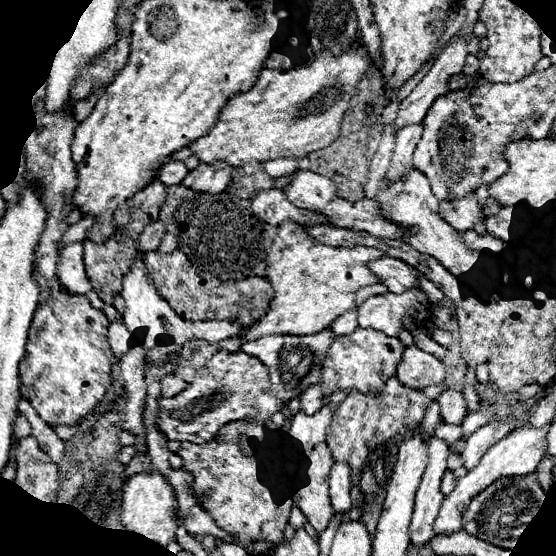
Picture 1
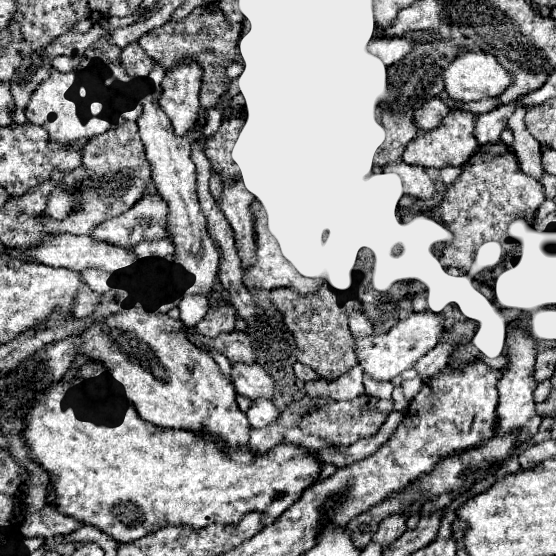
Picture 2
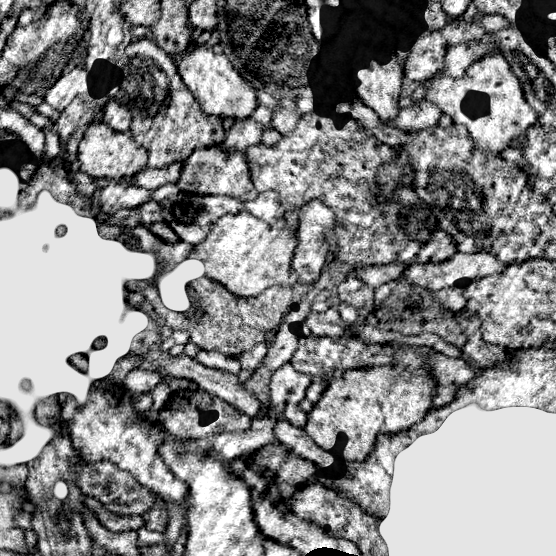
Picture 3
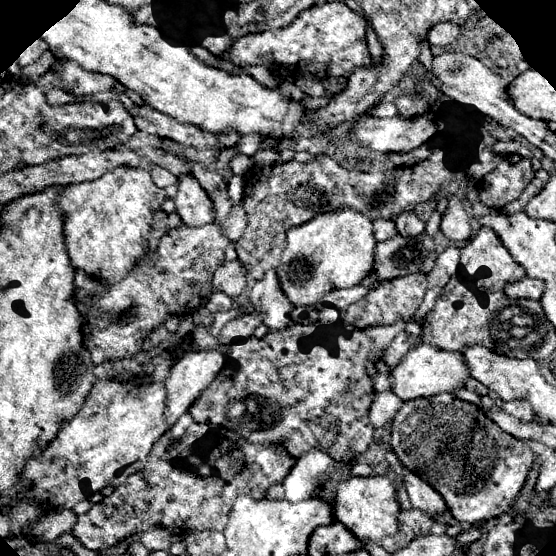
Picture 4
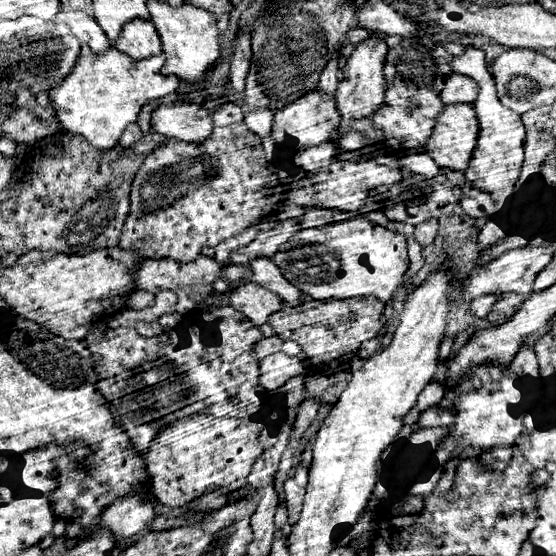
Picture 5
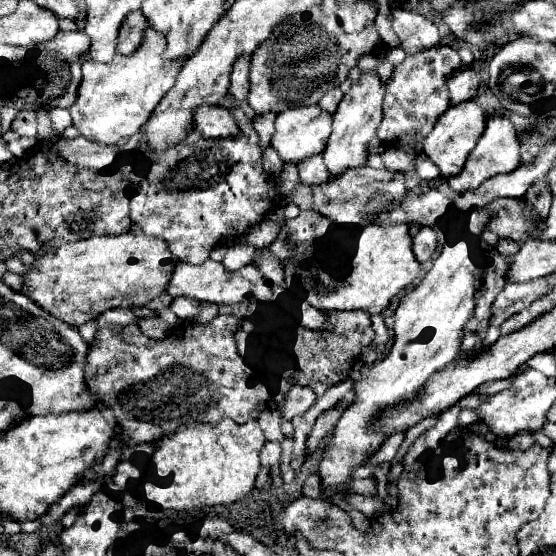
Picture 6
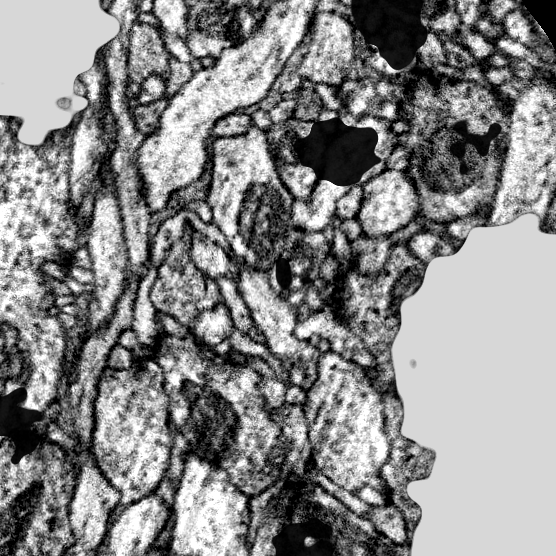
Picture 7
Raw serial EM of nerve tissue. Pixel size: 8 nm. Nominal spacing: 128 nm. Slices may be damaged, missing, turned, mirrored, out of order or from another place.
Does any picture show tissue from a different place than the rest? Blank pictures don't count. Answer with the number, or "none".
none

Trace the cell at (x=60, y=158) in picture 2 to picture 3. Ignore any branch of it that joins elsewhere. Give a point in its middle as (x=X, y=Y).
(x=547, y=164)

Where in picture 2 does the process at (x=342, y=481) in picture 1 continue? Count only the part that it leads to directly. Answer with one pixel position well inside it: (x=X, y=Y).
(x=431, y=114)

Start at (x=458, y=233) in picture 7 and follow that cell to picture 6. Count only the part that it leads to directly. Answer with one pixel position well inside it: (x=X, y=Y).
(x=239, y=88)

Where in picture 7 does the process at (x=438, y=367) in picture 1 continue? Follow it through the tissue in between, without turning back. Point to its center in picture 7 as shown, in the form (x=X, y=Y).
(x=347, y=205)

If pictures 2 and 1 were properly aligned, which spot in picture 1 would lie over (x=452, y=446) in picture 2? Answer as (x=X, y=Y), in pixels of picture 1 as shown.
(x=30, y=315)

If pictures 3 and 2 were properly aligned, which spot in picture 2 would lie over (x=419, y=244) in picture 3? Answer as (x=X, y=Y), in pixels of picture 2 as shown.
(x=149, y=233)

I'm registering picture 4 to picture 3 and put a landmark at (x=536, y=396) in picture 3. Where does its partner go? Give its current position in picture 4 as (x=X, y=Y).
(x=15, y=380)

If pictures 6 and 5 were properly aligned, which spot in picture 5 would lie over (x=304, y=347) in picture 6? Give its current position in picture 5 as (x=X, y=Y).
(x=307, y=339)

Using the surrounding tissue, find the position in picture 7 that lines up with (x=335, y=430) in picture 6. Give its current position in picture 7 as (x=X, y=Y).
(x=119, y=288)

